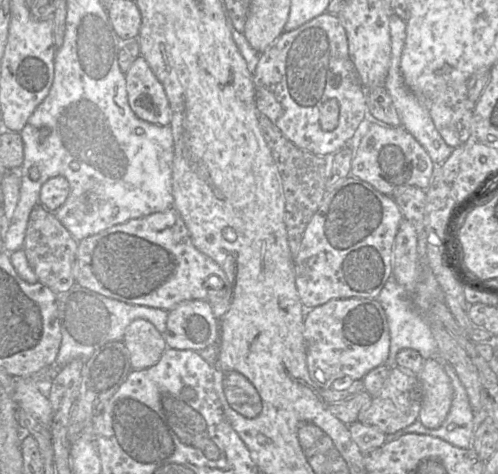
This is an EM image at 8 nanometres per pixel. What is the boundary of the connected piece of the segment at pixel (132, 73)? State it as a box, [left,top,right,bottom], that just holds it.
[125,56,171,125]

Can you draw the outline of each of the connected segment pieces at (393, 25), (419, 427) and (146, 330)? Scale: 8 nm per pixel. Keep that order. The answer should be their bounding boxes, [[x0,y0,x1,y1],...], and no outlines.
[[384,12,453,165],[385,362,475,449],[124,319,167,370]]

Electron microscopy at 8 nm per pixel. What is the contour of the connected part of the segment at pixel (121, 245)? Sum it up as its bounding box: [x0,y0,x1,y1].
[73,207,228,311]

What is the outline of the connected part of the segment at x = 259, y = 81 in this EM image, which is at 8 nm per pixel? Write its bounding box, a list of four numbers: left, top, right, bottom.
[253,12,368,156]

